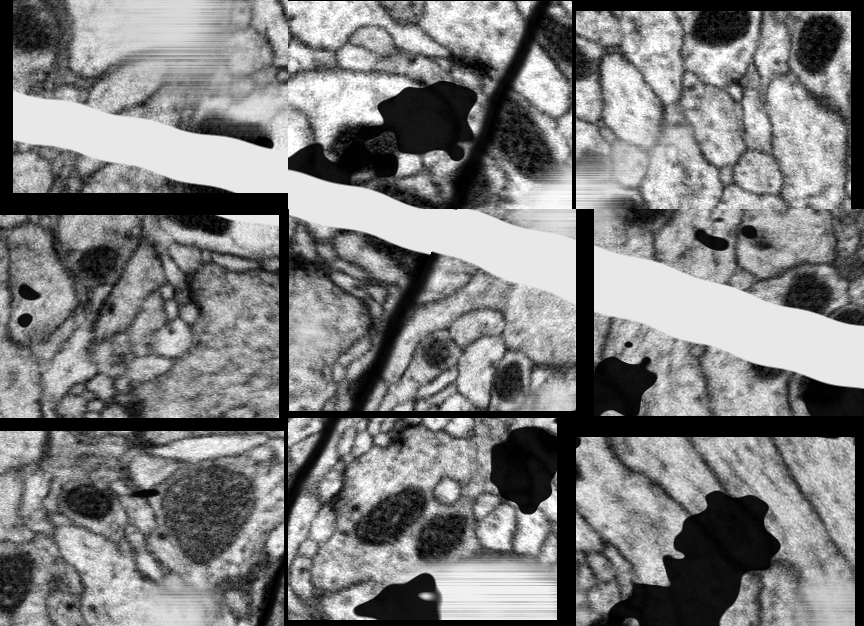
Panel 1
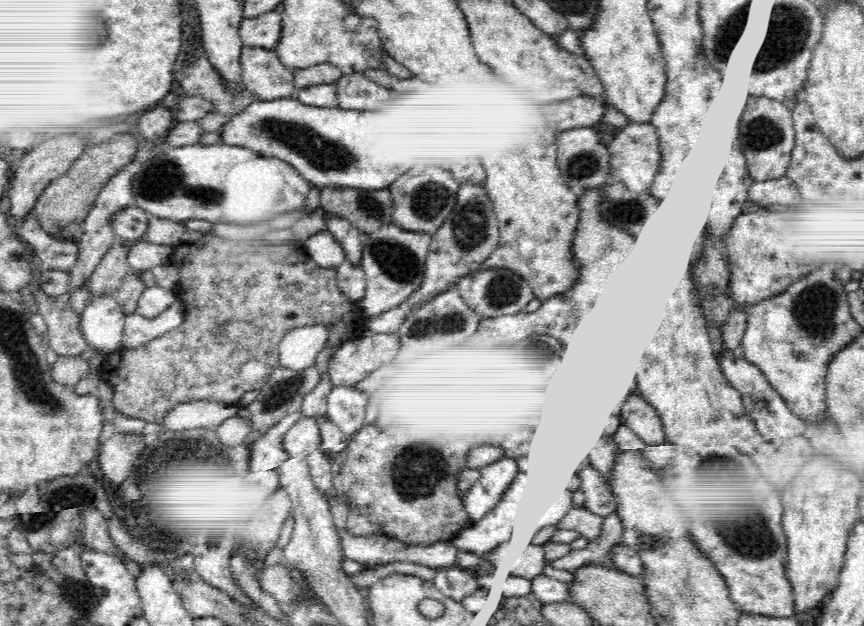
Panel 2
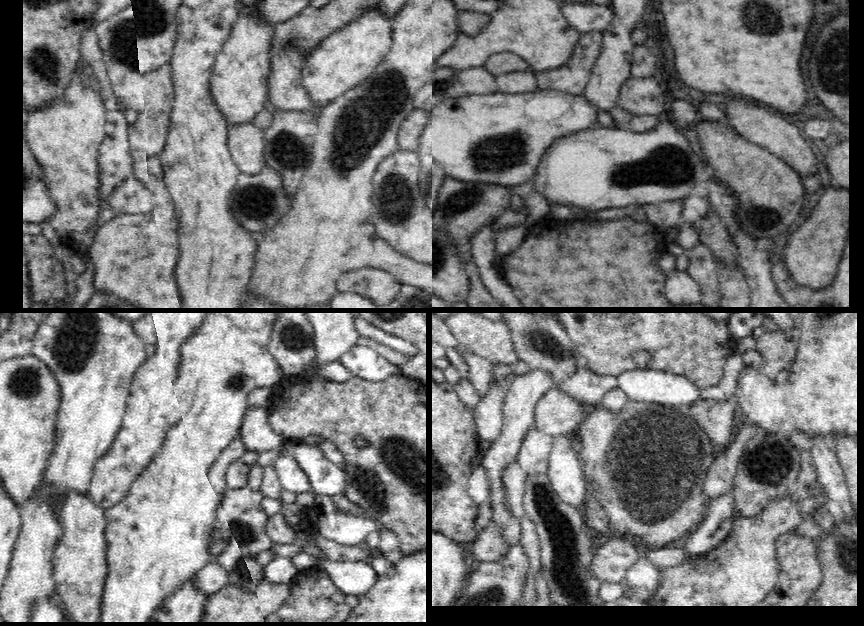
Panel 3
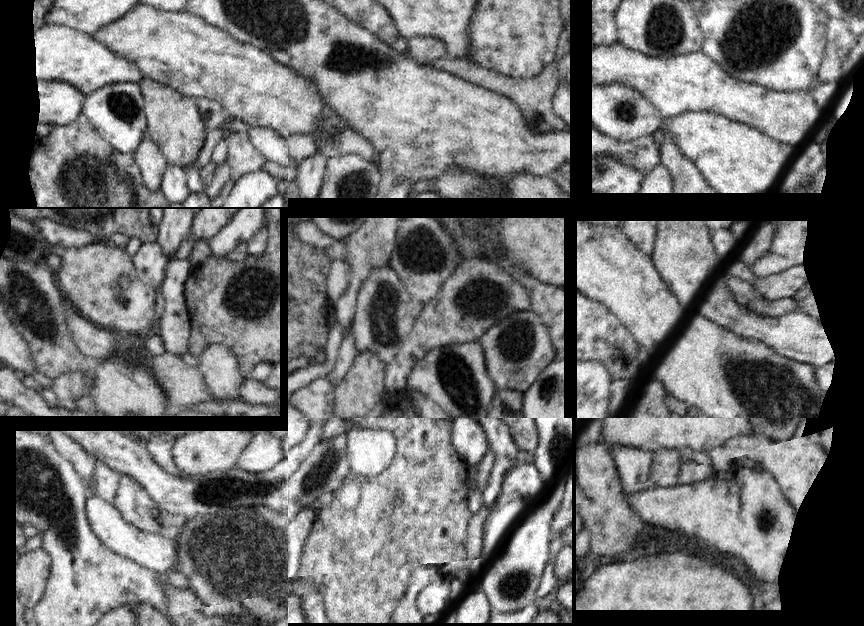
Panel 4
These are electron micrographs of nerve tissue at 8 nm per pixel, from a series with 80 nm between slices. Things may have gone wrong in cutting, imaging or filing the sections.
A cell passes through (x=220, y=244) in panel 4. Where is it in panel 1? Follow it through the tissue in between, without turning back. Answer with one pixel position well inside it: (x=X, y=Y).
(x=493, y=534)

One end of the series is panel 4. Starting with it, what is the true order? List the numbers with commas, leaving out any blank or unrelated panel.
4, 2, 3, 1

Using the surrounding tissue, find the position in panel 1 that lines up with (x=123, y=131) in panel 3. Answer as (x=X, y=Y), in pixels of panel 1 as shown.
(x=747, y=107)

